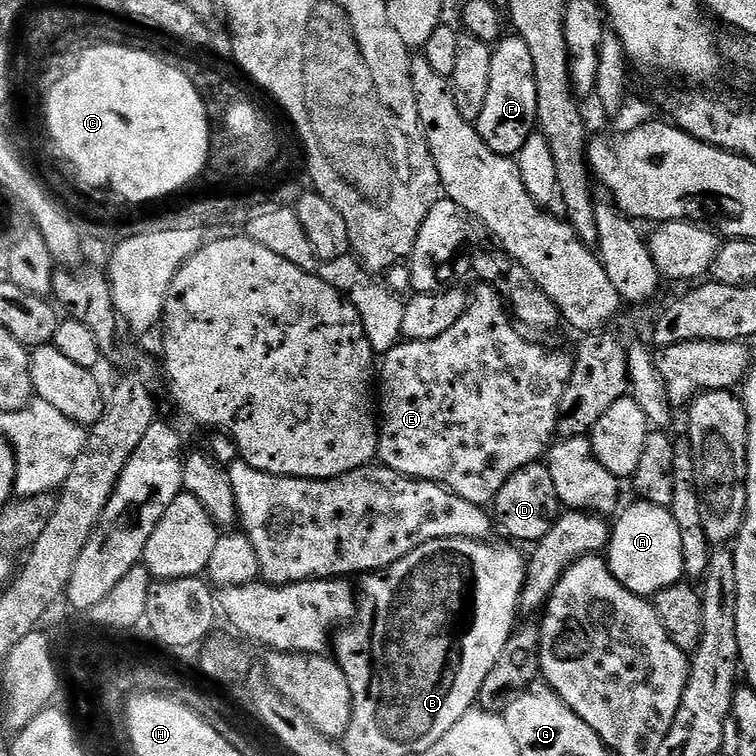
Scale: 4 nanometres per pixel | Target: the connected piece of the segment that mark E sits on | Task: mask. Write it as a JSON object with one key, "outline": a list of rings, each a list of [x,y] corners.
{"outline":[[[480,282],[476,286],[476,296],[474,292],[468,301],[468,309],[464,311],[462,318],[458,318],[458,322],[454,322],[454,326],[450,326],[450,330],[446,330],[446,334],[438,334],[438,338],[429,340],[400,342],[382,356],[384,365],[381,368],[379,365],[378,368],[378,460],[384,467],[398,474],[440,484],[458,494],[458,498],[466,498],[466,502],[488,506],[495,501],[498,490],[506,486],[506,478],[510,478],[510,474],[522,470],[522,466],[537,463],[553,443],[556,436],[556,415],[560,409],[564,388],[568,385],[572,373],[573,357],[564,352],[558,353],[557,356],[547,356],[542,345],[528,341],[531,339],[514,323],[503,298],[491,285]]]}

